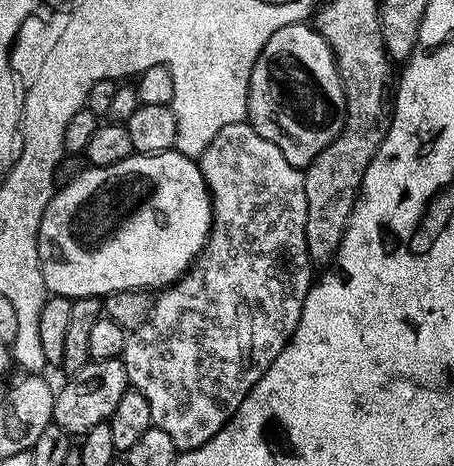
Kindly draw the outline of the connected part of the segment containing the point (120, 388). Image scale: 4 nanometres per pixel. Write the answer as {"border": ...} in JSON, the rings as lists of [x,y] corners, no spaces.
{"border":[[[121,358],[95,359],[73,372],[67,379],[70,380],[62,388],[59,386],[54,396],[52,421],[71,437],[81,437],[88,429],[107,422],[120,397],[124,397],[128,389],[126,370]]]}

